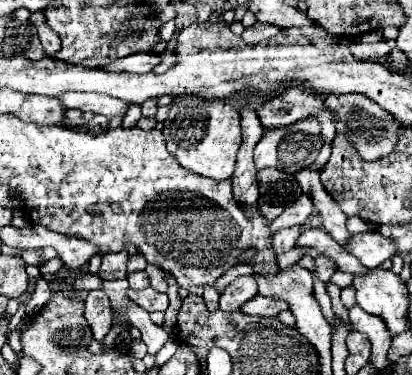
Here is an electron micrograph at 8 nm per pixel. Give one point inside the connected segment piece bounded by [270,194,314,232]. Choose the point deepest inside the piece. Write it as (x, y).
(299, 212)

